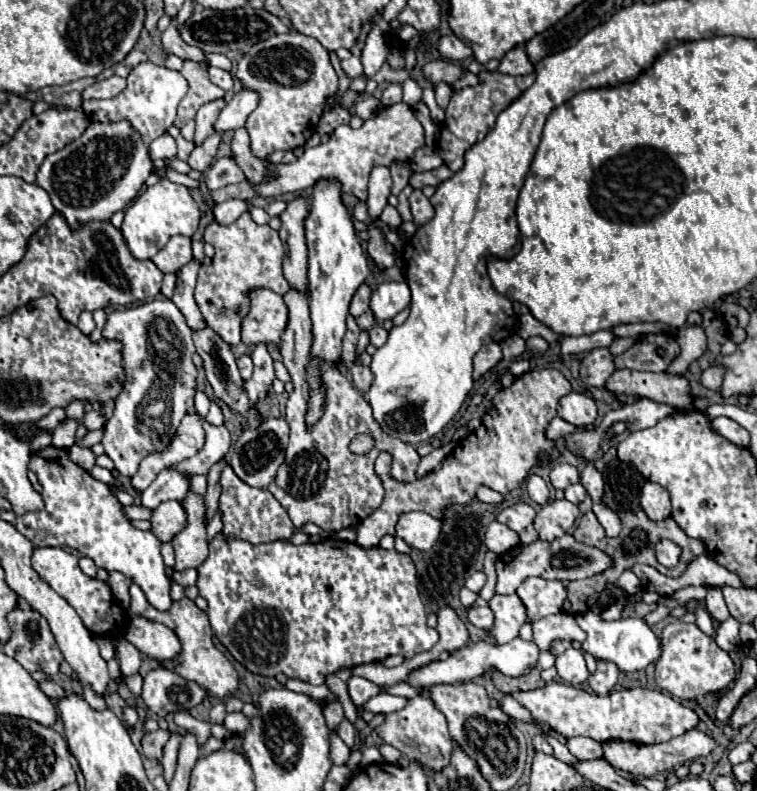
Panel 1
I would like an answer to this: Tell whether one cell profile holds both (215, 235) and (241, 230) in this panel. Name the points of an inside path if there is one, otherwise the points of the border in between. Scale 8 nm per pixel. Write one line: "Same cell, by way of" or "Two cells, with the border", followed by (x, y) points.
Same cell, by way of (228, 233)

